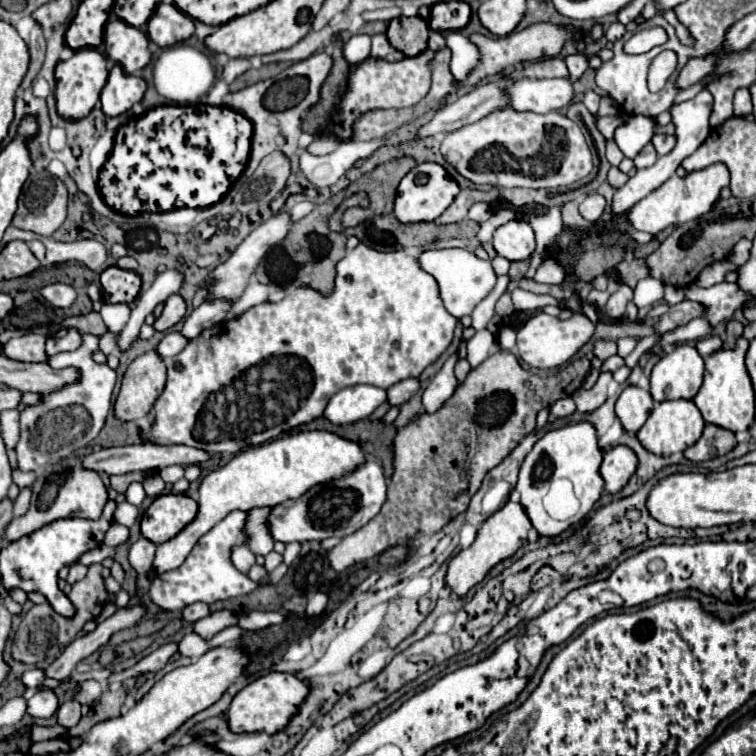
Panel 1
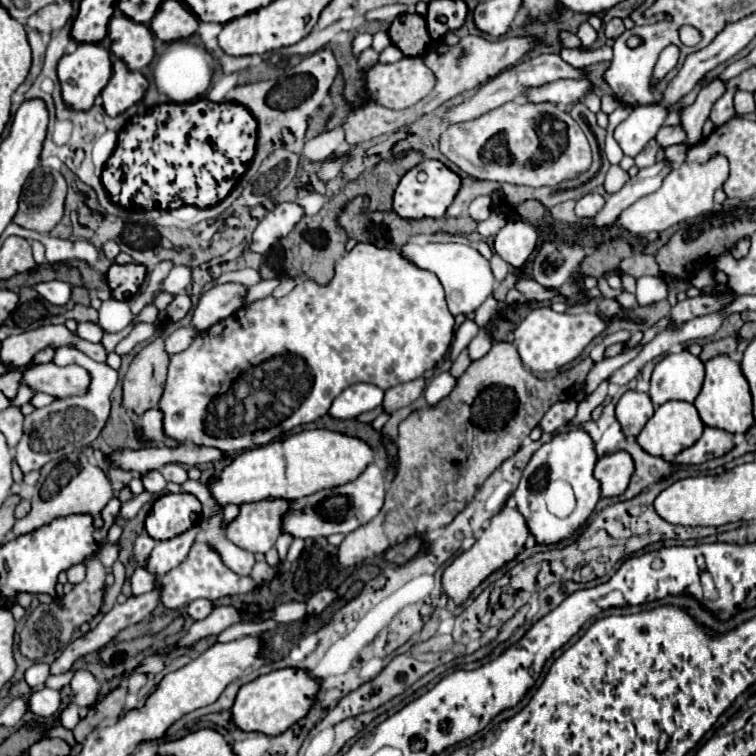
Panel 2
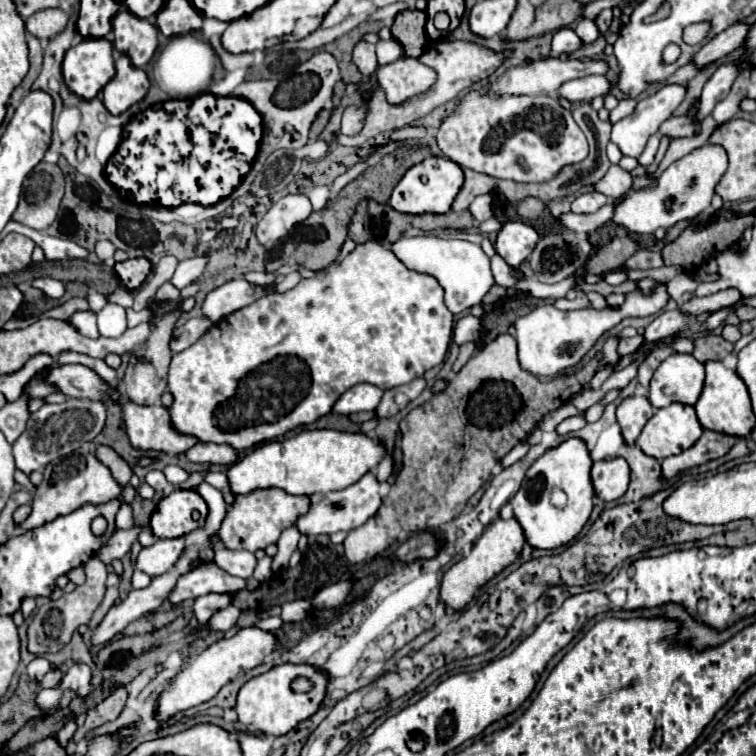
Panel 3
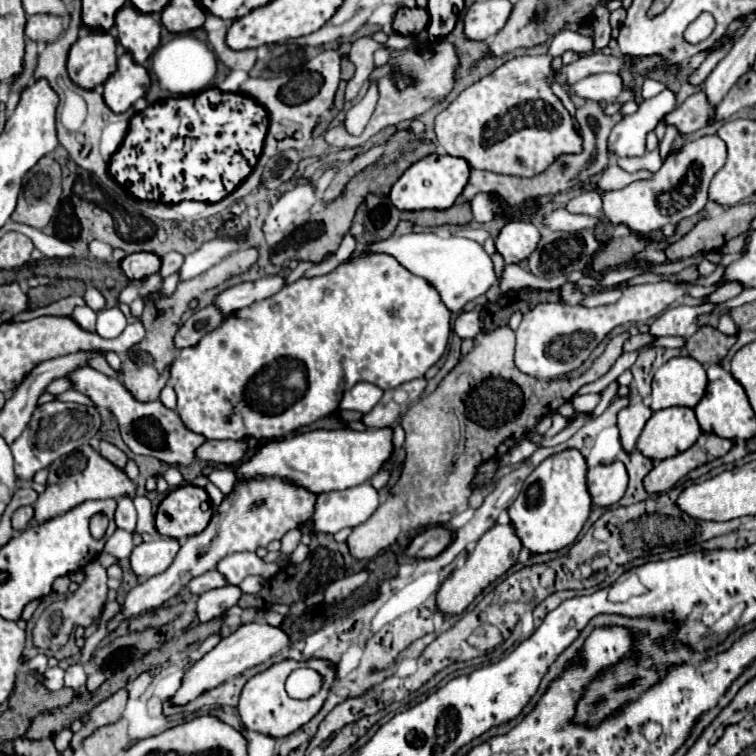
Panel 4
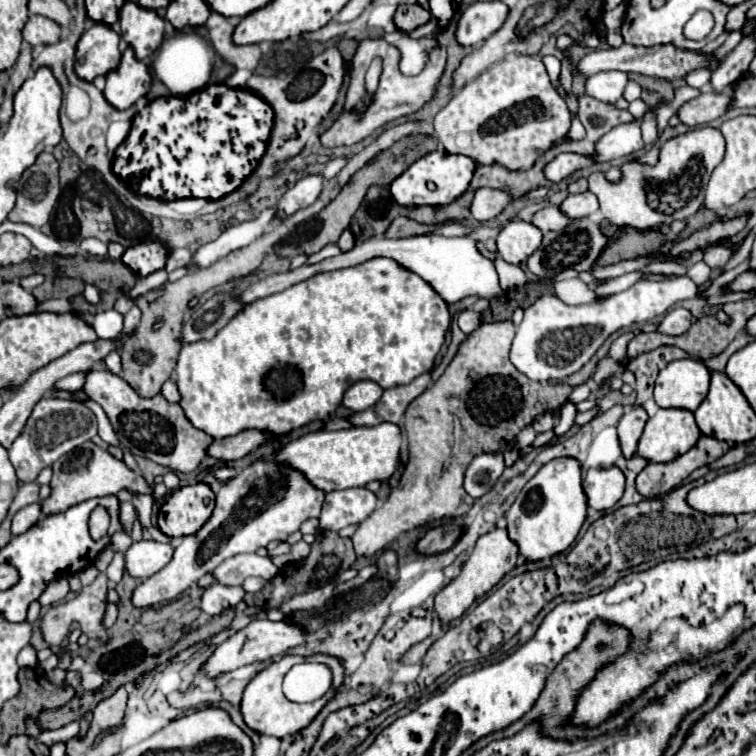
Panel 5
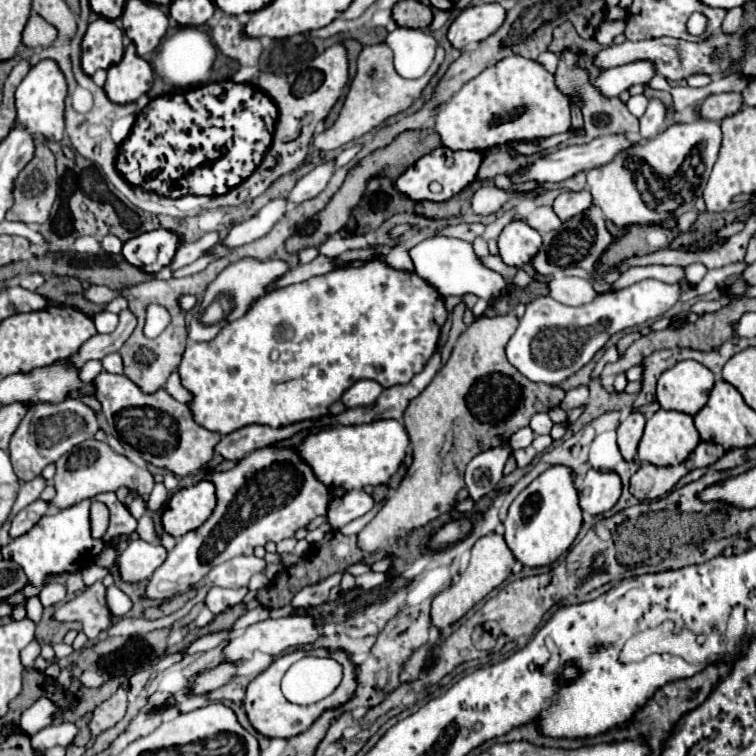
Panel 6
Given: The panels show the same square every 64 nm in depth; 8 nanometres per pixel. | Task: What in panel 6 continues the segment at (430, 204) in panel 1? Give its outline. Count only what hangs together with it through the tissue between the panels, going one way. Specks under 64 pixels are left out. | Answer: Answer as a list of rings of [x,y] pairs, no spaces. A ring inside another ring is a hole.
[[[436,148],[432,152],[428,152],[426,156],[422,156],[414,166],[410,166],[398,180],[396,180],[396,188],[412,198],[412,200],[434,200],[434,202],[444,202],[448,198],[452,198],[454,194],[458,194],[460,190],[464,190],[474,178],[476,172],[480,168],[484,160],[484,152],[472,152],[472,150],[460,150],[460,152],[452,152],[450,148]],[[432,182],[440,182],[442,184],[442,192],[430,192],[430,184]]]

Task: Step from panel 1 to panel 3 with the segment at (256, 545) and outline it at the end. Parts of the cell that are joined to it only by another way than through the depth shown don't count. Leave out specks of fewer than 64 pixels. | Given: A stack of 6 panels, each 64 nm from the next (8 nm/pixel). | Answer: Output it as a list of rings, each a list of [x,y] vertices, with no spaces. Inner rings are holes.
[[[258,488],[256,492],[248,492],[248,496],[234,498],[234,504],[226,508],[226,518],[222,520],[218,534],[228,550],[256,552],[278,542],[282,530],[294,526],[296,520],[308,512],[308,508],[308,496],[288,496],[288,492],[280,492],[280,488]]]

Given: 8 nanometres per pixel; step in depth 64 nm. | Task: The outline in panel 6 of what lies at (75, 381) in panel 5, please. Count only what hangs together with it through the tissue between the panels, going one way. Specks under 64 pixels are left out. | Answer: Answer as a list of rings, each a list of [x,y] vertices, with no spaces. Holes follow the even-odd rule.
[[[88,360],[88,364],[84,364],[82,370],[80,370],[80,378],[82,378],[84,382],[90,382],[90,380],[94,380],[100,372],[102,372],[102,362],[98,362],[98,360]]]

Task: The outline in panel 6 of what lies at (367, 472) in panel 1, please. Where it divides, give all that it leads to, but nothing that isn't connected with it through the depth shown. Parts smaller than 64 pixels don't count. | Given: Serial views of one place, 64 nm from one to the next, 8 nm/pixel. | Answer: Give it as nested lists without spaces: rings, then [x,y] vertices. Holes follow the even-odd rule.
[[[350,490],[344,498],[332,498],[328,506],[328,522],[340,530],[344,524],[372,510],[374,500],[364,490]]]

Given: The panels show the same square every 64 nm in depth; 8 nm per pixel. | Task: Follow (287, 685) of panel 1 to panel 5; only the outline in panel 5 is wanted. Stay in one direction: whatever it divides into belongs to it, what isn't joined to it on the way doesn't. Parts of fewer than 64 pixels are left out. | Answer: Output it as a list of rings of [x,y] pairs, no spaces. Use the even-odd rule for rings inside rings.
[[[286,654],[286,656],[282,656],[280,660],[272,662],[266,670],[262,670],[260,674],[256,674],[254,680],[250,680],[250,684],[248,684],[246,690],[244,690],[244,698],[242,698],[240,710],[242,710],[242,716],[244,716],[246,724],[248,724],[252,730],[256,730],[256,732],[260,732],[260,734],[266,734],[266,736],[284,738],[284,736],[288,736],[288,734],[296,734],[296,732],[300,732],[302,728],[306,728],[306,726],[316,718],[316,714],[328,704],[328,700],[330,700],[330,698],[334,696],[334,692],[342,686],[342,682],[344,682],[344,664],[342,664],[340,658],[328,656],[328,654],[312,654],[312,656],[308,656],[308,658]],[[298,662],[324,662],[324,664],[328,664],[328,666],[332,668],[332,672],[334,672],[334,688],[332,688],[326,696],[322,696],[320,700],[316,700],[316,702],[312,702],[312,704],[294,704],[294,702],[286,700],[286,696],[282,694],[282,678],[284,678],[284,674],[286,674],[294,664],[298,664]]]

